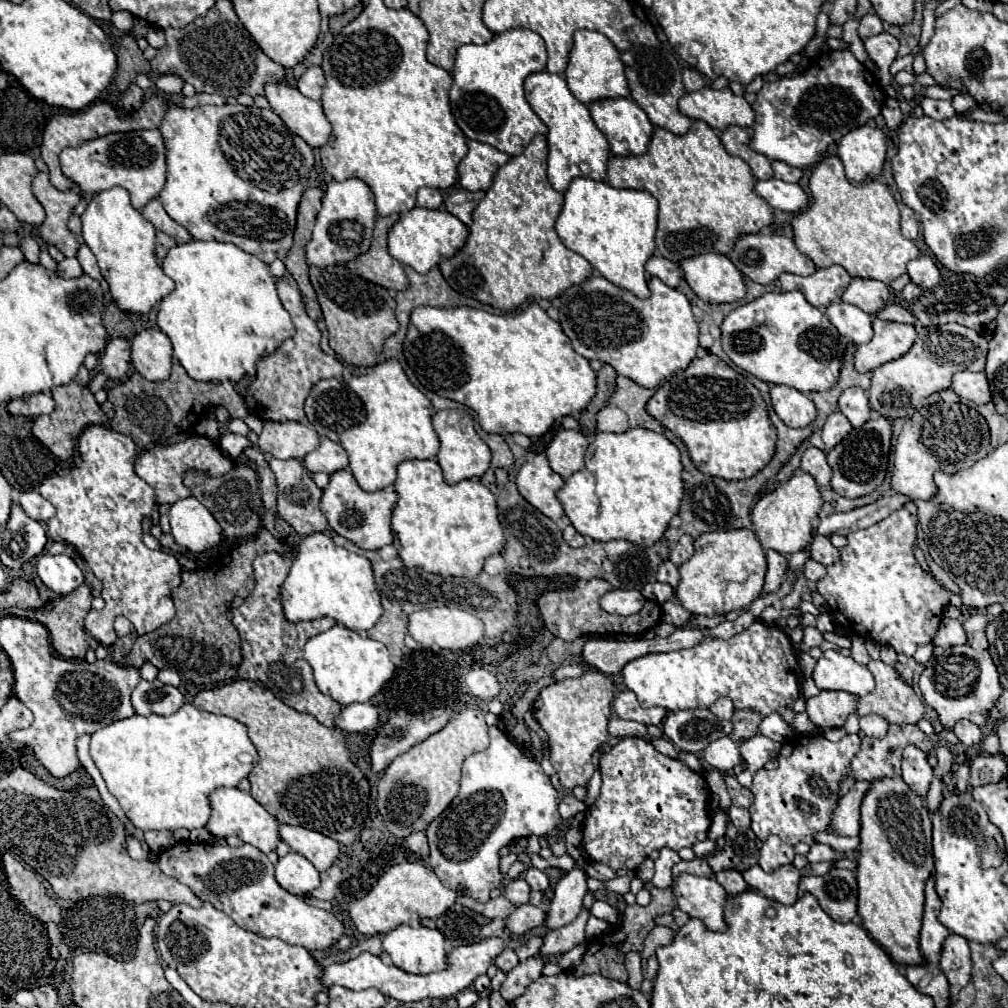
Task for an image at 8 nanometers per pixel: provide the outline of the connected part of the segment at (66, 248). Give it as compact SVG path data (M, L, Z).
M39 171L33 177L33 195L45 209L45 221L37 227L43 243L55 245L65 257L75 257L79 243L67 229L67 219L71 217L73 207L81 201L81 195L77 191L53 189L45 171Z

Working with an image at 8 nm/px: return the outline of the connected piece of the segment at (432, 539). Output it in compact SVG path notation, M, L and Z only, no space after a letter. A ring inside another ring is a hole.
M411 459L397 467L397 485L393 487L399 499L391 529L399 539L401 549L397 551L403 565L435 575L475 577L483 569L485 557L503 549L505 535L497 519L495 497L477 479L447 485L435 459Z

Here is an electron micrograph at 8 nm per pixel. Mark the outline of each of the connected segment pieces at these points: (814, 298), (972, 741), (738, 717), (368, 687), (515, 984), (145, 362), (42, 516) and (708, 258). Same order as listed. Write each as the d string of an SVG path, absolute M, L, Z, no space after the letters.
M831 265L825 269L817 269L815 273L811 273L807 277L783 273L777 283L779 283L781 291L793 291L793 289L801 291L813 307L821 309L833 301L839 301L843 291L847 289L849 281L851 281L851 277L843 267Z
M959 721L959 723L953 727L953 733L955 733L955 735L959 737L959 741L961 741L963 745L967 745L967 747L977 745L977 743L981 741L981 737L983 737L981 729L979 729L977 725L973 725L971 721Z
M737 709L731 717L731 723L733 723L733 739L735 741L743 741L743 739L749 739L751 735L757 733L757 727L761 723L761 715L755 713L755 709Z
M335 625L333 629L311 637L303 653L313 667L317 687L339 705L349 705L355 701L367 703L373 695L381 691L381 687L391 679L395 671L395 665L389 659L389 651L383 643L361 637L359 633L341 625Z
M537 955L537 957L529 957L527 961L519 963L515 969L511 969L511 971L507 973L507 979L503 981L503 985L501 985L501 989L499 989L499 993L503 995L503 999L511 1003L513 999L521 997L521 995L525 993L527 985L529 985L531 981L535 981L535 979L541 977L543 965L545 965L543 957Z
M143 329L131 339L131 363L147 381L165 381L171 375L171 341L159 329Z
M25 491L25 493L21 493L19 503L25 509L25 513L31 519L39 521L39 523L45 523L47 519L51 519L55 515L55 507L47 499L43 499L37 491Z
M701 253L679 263L683 277L705 303L733 303L743 299L745 283L737 267L719 253Z

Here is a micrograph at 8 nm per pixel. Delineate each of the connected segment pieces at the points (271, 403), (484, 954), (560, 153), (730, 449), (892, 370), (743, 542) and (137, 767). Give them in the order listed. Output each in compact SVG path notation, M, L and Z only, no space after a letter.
M277 281L277 293L279 293L281 305L289 311L293 319L295 335L283 341L275 353L263 357L257 363L257 377L245 393L245 405L251 415L263 417L263 421L303 421L305 419L303 403L309 389L321 379L329 379L329 377L341 379L343 365L339 363L337 357L321 351L319 347L321 331L317 323L307 317L299 289L291 287L287 281Z
M493 937L493 939L485 939L481 943L473 943L473 945L463 945L463 947L455 947L449 957L447 957L447 969L437 971L437 973L429 973L429 975L411 975L401 971L395 965L387 965L381 957L371 955L371 953L361 953L355 959L349 959L345 963L333 963L323 967L323 977L321 983L323 987L331 987L331 985L339 985L345 989L377 989L381 991L385 997L393 997L399 1003L411 1003L411 1001L421 1001L421 999L447 999L453 997L461 991L465 991L475 977L483 975L487 971L489 965L495 963L495 957L505 949L505 947L517 947L519 941L515 937Z
M549 71L533 73L525 79L525 97L537 117L547 125L547 179L555 191L565 191L571 179L579 177L579 165L587 163L591 167L591 179L603 181L607 171L607 159L611 155L609 143L605 135L595 127L587 105L577 101L561 75L553 75Z
M707 353L709 357L697 357L691 365L663 381L655 395L647 401L647 413L655 417L663 427L673 431L687 447L687 453L695 467L711 477L721 479L749 479L757 471L761 471L775 453L775 427L769 421L767 407L759 395L759 391L733 367L729 367L719 357Z
M959 323L919 329L915 345L903 357L889 361L887 365L881 365L879 369L873 371L869 405L881 417L887 417L891 421L911 417L915 411L919 411L921 401L925 397L951 385L951 377L955 371L959 369L983 371L985 357L987 357L987 341L975 329L967 329Z
M747 529L713 531L695 539L695 553L679 567L681 581L675 597L693 615L727 615L735 609L747 609L763 589L767 561L757 537Z
M185 703L177 713L167 717L133 715L95 731L91 735L91 759L101 771L109 793L119 801L127 819L137 829L175 831L179 827L203 827L209 819L207 795L217 787L237 787L237 783L255 767L259 757L245 725L231 717L199 711L191 703Z

